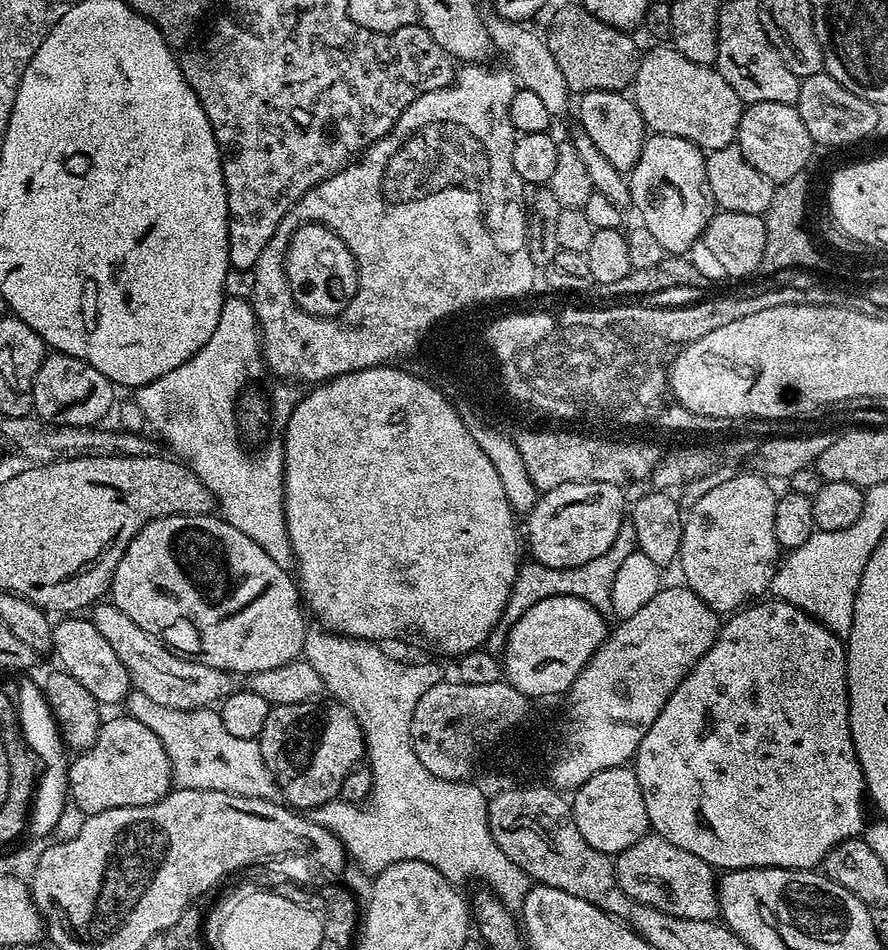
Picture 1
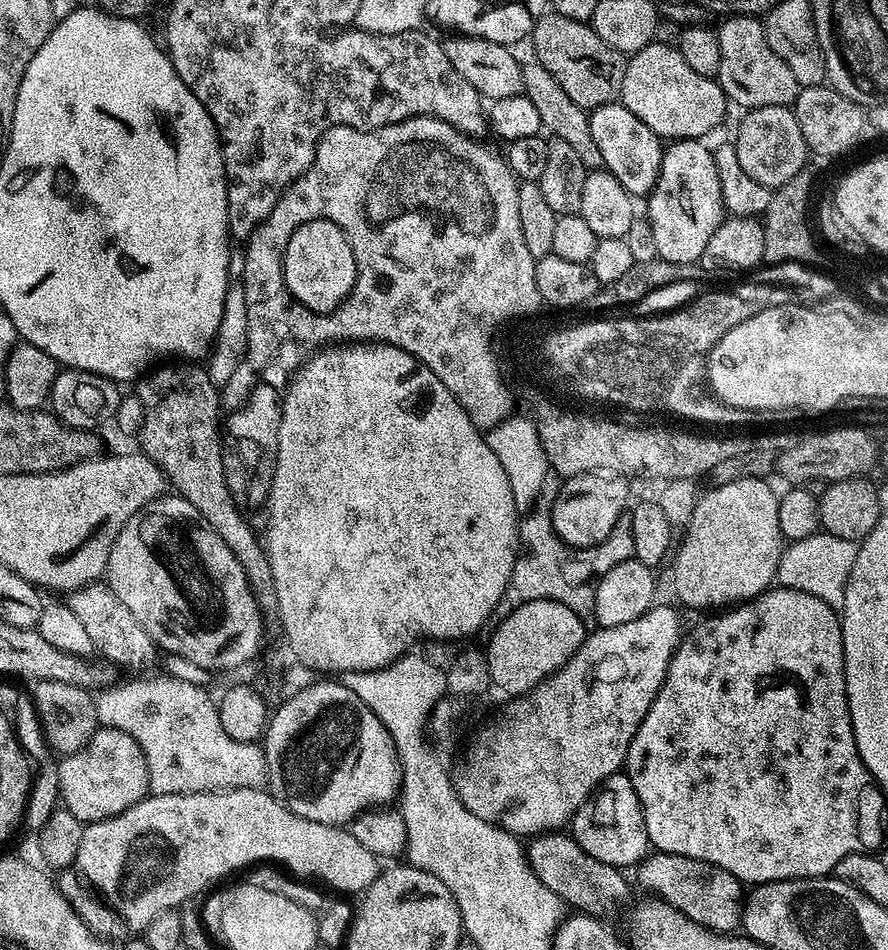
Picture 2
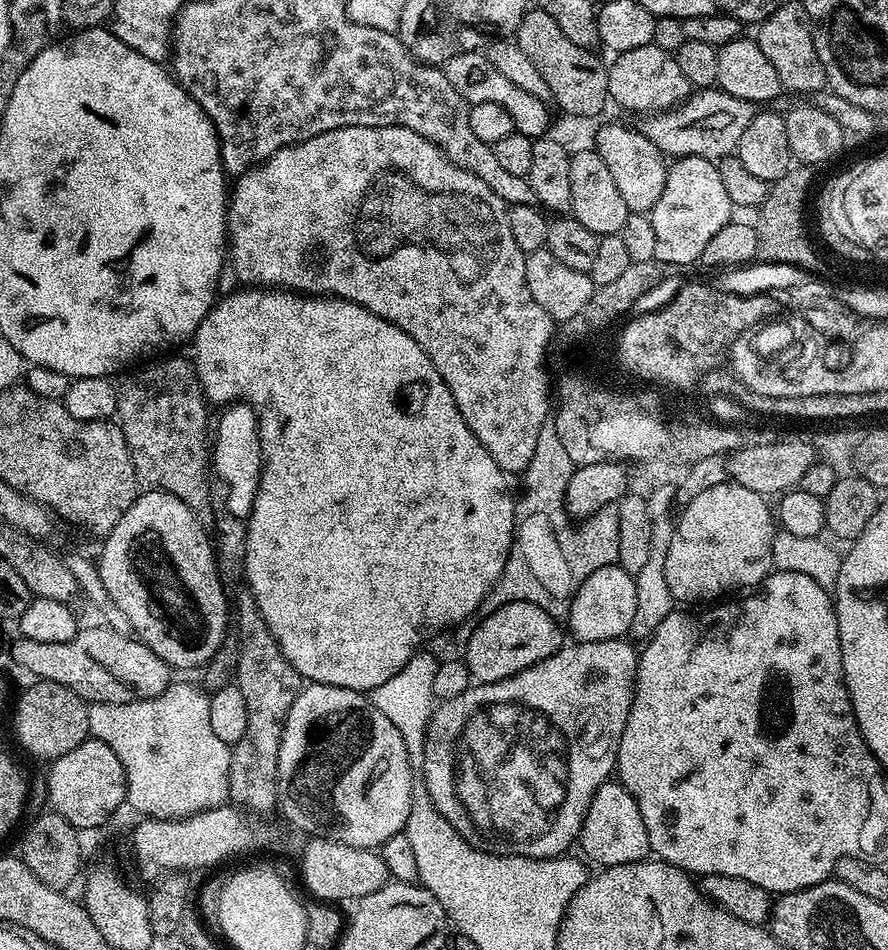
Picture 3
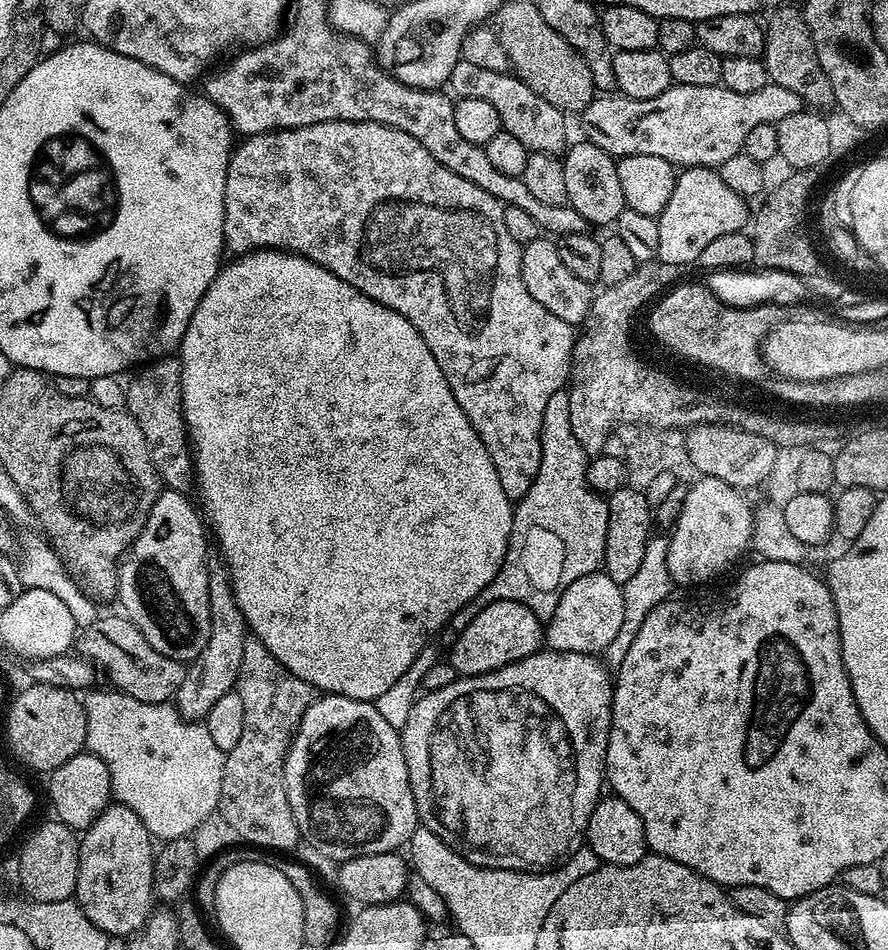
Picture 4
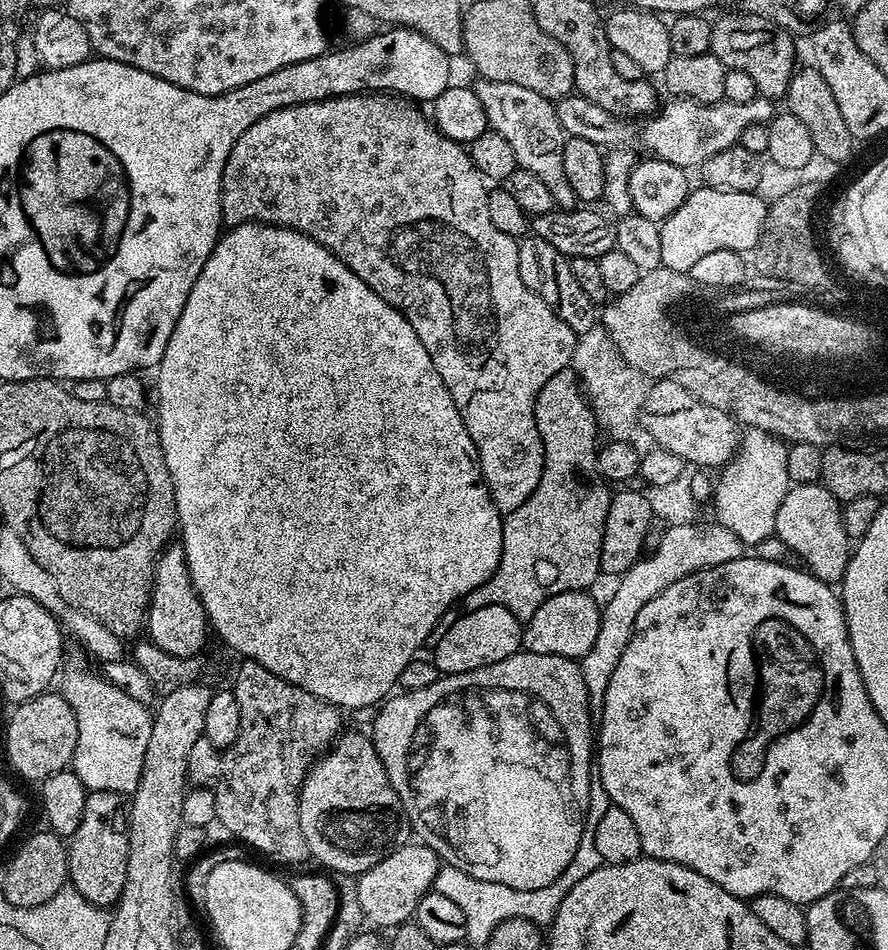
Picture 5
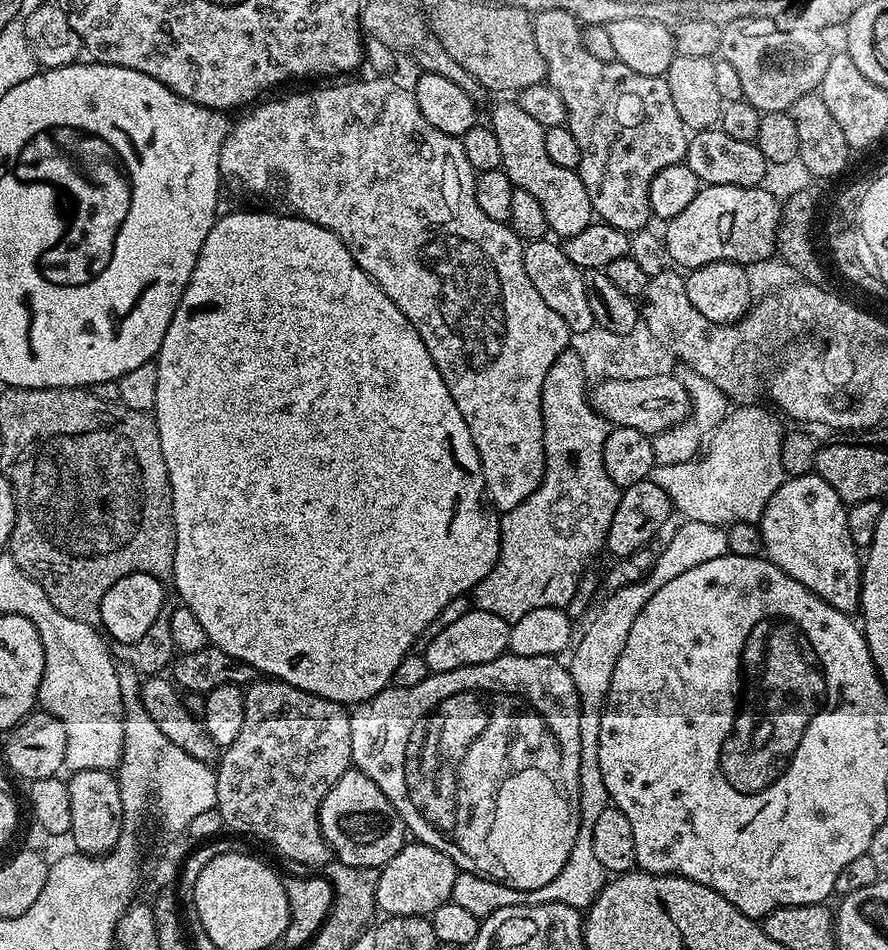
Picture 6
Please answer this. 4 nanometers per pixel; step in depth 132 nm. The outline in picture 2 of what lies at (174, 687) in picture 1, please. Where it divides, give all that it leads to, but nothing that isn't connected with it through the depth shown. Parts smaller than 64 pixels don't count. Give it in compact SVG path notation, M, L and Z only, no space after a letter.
M97 582L88 584L85 588L79 588L77 592L71 593L66 600L70 610L80 619L86 634L90 634L90 642L94 642L96 652L104 655L112 664L120 668L133 668L133 673L140 674L143 668L148 668L156 660L158 649L152 643L150 634L142 630L138 618L118 602L118 598L108 589L107 583Z

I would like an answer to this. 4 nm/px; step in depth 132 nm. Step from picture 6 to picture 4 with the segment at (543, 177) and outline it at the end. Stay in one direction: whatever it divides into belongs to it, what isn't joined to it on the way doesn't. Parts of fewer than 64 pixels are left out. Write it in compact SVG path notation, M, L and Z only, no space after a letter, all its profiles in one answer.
M462 58L454 70L450 70L447 87L457 97L482 98L490 102L490 106L498 110L501 129L514 134L514 138L522 141L522 146L526 146L529 152L545 152L554 156L565 151L569 143L568 128L564 125L565 113L550 106L546 98L538 98L538 94L534 94L534 90L530 90L530 86L526 86L526 82L522 82L511 71L485 70Z

